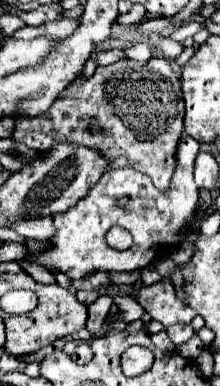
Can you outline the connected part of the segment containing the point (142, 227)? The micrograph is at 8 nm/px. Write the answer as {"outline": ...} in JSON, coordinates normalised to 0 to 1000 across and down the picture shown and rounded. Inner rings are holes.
{"outline":[[[832,350],[805,386],[805,438],[768,500],[732,500],[695,479],[695,469],[677,469],[677,459],[632,443],[514,438],[495,448],[468,448],[395,510],[377,510],[305,552],[241,562],[250,640],[205,655],[141,661],[132,671],[214,697],[250,692],[332,728],[386,718],[423,697],[605,702],[668,692],[705,666],[723,666],[732,655],[768,655],[786,635],[805,640],[841,619],[841,598],[877,573],[905,516],[905,490],[877,469],[877,417],[895,396],[905,370],[877,355]],[[550,510],[577,510],[568,536],[532,536],[532,521]],[[523,583],[577,593],[605,609],[605,635],[577,650],[523,650],[477,624],[477,604]]]}

